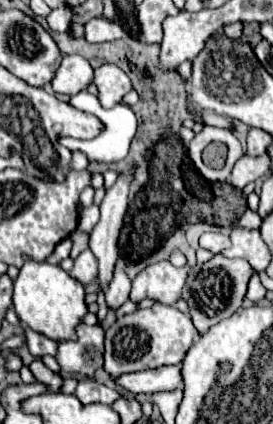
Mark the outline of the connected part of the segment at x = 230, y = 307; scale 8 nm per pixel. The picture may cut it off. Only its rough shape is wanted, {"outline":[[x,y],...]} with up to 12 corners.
{"outline":[[216,254],[196,266],[182,300],[196,330],[234,314],[250,264]]}

